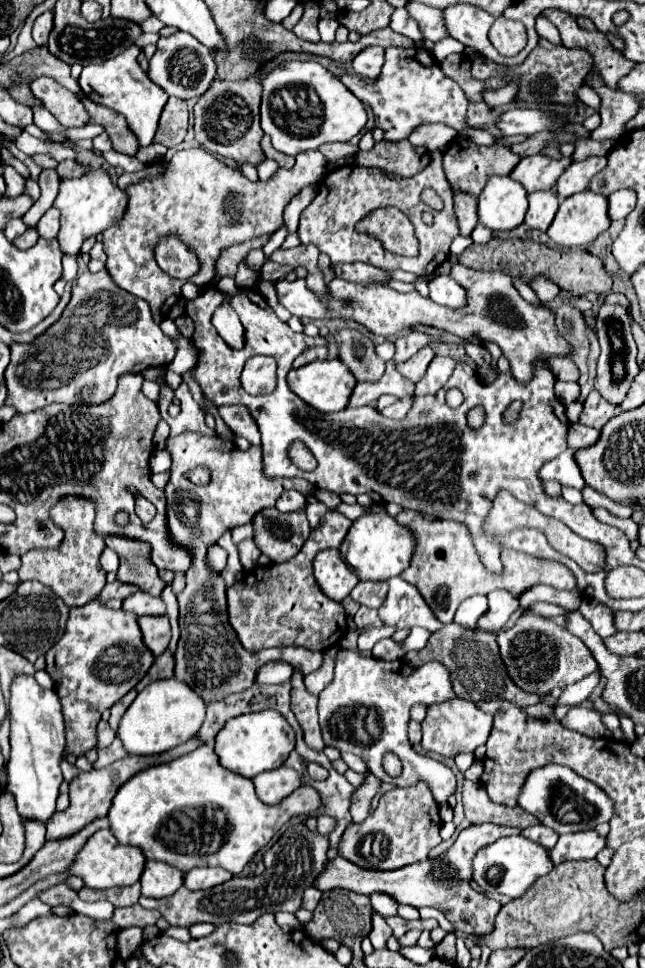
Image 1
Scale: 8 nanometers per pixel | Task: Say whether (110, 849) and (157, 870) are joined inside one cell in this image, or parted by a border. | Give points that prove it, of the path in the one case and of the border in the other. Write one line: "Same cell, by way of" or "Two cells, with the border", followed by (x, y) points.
Two cells, with the border (139, 882), (140, 877), (144, 872), (144, 867), (147, 860)

